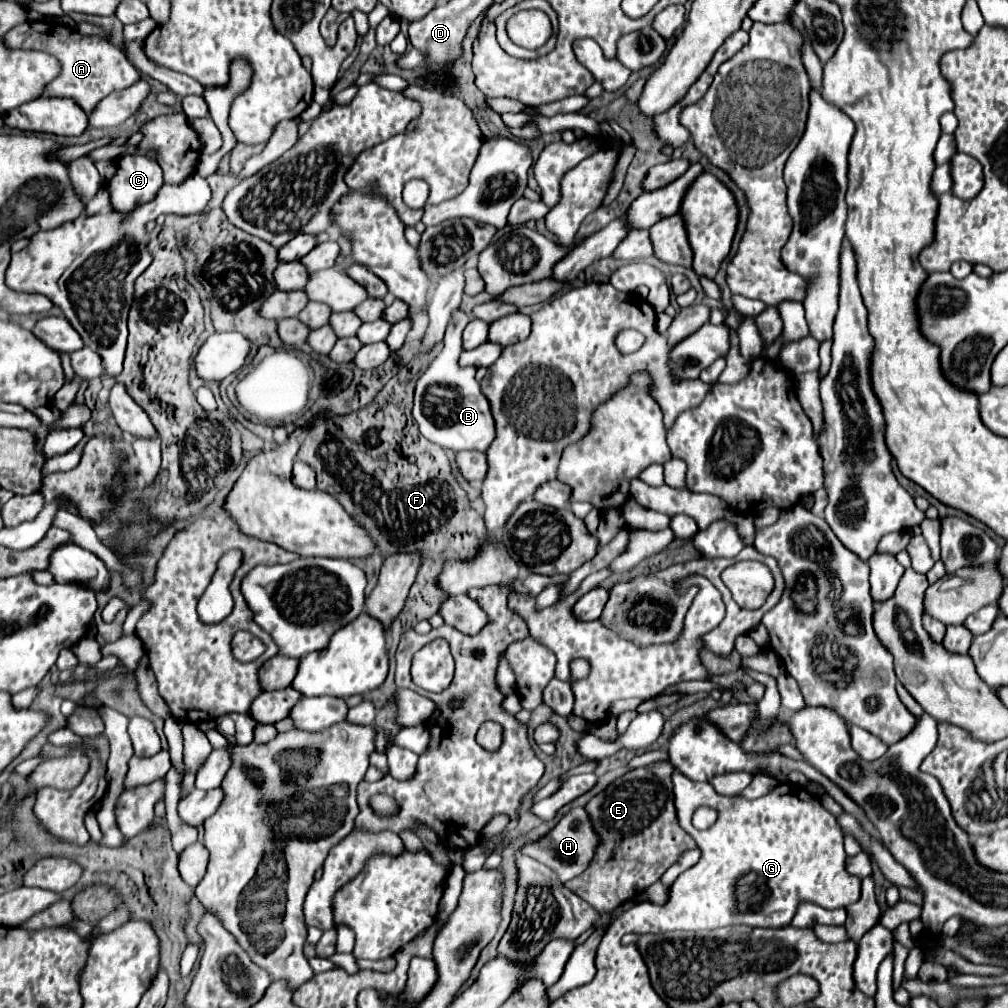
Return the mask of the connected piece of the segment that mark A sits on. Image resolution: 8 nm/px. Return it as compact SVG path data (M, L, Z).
M23 22L11 28L5 34L5 46L9 48L25 48L25 50L43 50L55 56L61 64L59 76L45 86L45 96L49 98L71 98L75 100L85 114L89 114L99 100L115 90L123 90L139 80L137 68L125 58L121 50L117 50L103 36L85 36L75 28L67 28L63 24L43 24L43 22Z

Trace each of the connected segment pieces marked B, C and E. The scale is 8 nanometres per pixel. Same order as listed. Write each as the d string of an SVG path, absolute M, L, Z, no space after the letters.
M455 310L445 330L445 348L431 362L425 374L417 380L415 388L415 406L413 418L419 424L419 432L433 444L449 450L479 450L485 452L495 438L493 416L489 410L489 402L483 396L479 382L475 380L475 368L459 368L461 348L461 332L465 324L471 320L463 310Z
M125 154L115 164L117 164L117 170L115 170L113 178L105 182L105 188L109 192L109 200L111 200L111 208L115 212L133 212L137 206L151 202L153 196L163 186L163 172L161 172L159 164L151 158Z
M667 762L629 770L601 794L593 796L585 810L599 836L599 846L587 870L565 886L583 898L601 916L609 914L615 906L637 898L645 888L659 882L669 866L673 866L683 852L695 850L695 840L679 828L673 806L671 766Z

